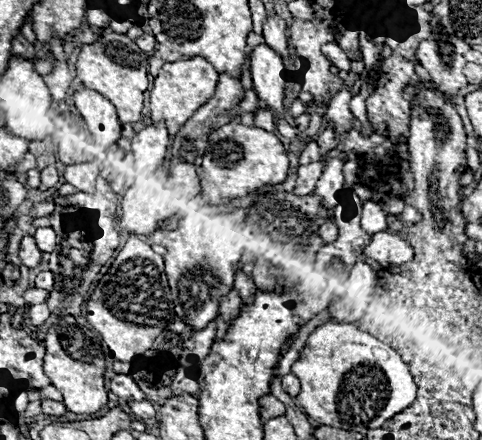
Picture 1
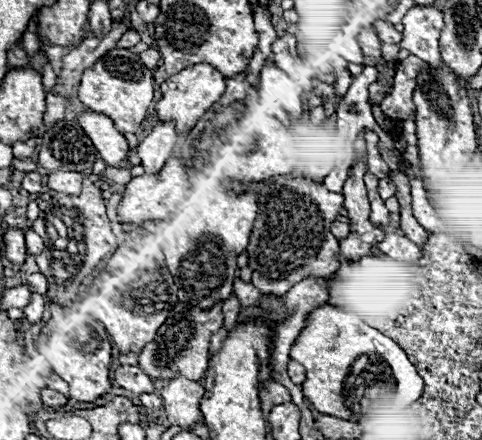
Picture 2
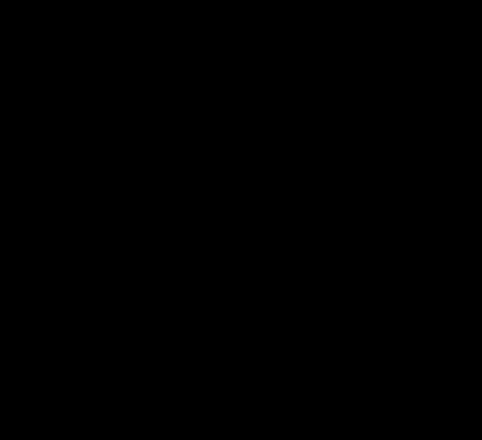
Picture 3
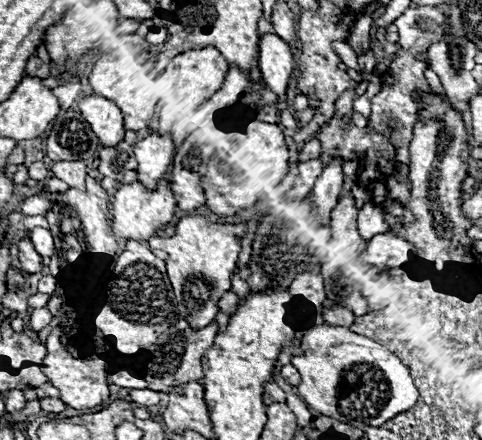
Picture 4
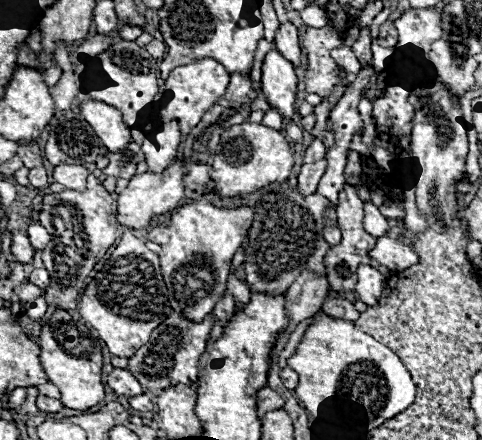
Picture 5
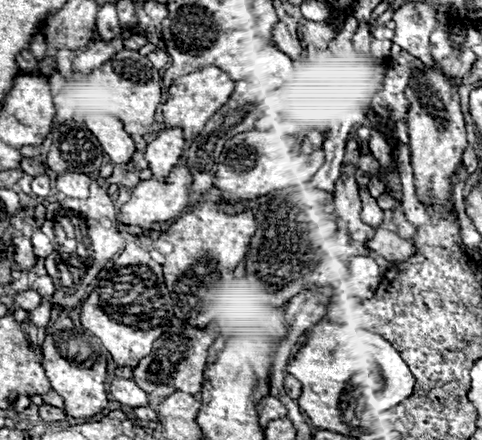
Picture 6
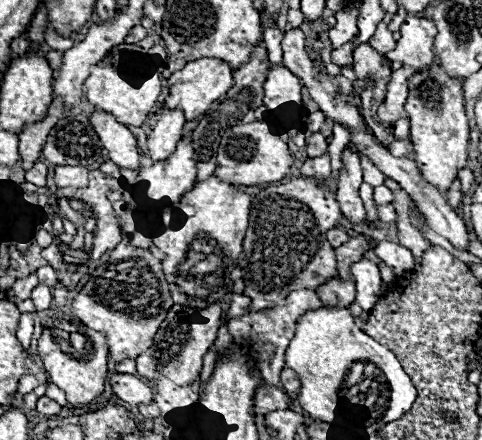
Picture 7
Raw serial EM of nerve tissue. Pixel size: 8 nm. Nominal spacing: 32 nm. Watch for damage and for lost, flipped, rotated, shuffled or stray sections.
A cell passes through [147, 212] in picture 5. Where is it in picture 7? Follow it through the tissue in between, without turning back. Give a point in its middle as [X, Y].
[163, 184]

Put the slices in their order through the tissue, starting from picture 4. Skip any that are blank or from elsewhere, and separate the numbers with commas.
4, 1, 5, 6, 2, 7

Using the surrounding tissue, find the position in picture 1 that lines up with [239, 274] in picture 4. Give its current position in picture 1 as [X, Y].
[243, 266]

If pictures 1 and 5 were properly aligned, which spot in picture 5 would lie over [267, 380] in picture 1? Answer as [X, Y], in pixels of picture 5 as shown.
[265, 373]

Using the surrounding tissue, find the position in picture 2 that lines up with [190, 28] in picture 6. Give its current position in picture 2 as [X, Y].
[181, 25]

